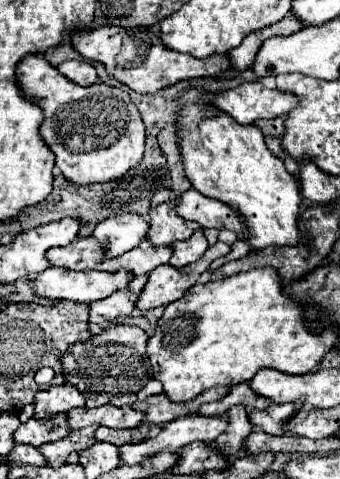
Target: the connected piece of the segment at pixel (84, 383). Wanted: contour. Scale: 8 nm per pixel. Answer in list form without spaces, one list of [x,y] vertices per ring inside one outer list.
[[[111,323],[103,333],[93,335],[89,341],[75,343],[65,351],[61,357],[65,383],[77,387],[85,395],[87,409],[105,403],[125,407],[161,393],[161,383],[155,381],[149,371],[149,359],[145,351],[147,339],[147,333],[139,327]]]

